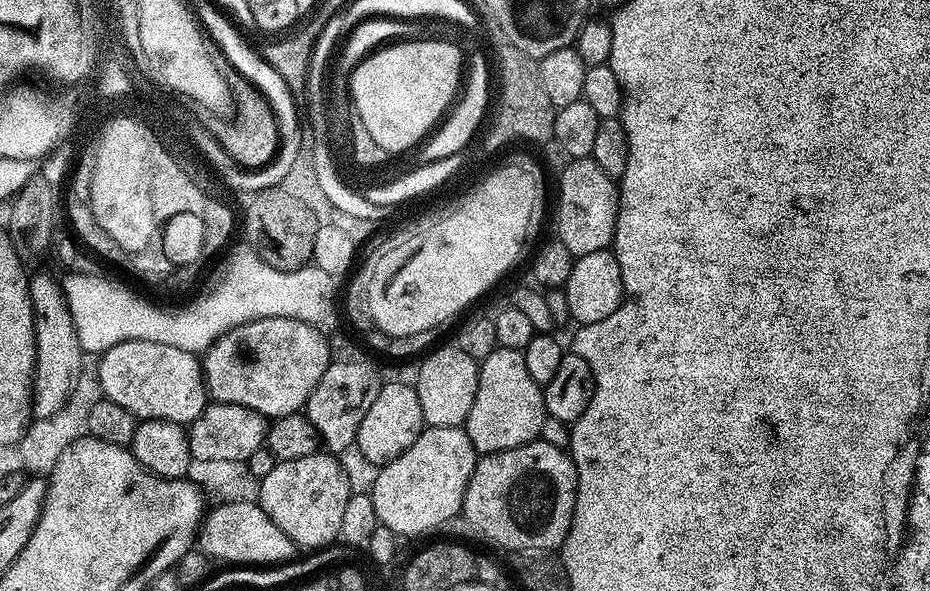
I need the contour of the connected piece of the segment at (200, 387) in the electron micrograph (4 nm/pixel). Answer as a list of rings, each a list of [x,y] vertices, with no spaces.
[[[127,340],[103,353],[99,357],[98,365],[103,395],[118,402],[118,406],[126,406],[126,410],[130,410],[140,420],[169,420],[188,426],[204,413],[204,405],[210,400],[204,370],[197,353],[178,350],[178,346],[166,346],[162,342]]]

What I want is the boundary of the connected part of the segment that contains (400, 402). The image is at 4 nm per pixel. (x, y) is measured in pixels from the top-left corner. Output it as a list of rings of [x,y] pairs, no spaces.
[[[396,380],[393,384],[381,383],[378,398],[374,398],[370,410],[366,410],[366,418],[362,418],[360,429],[356,435],[355,447],[375,466],[389,464],[398,458],[420,437],[425,430],[422,402],[418,402],[418,394],[411,383],[403,384]]]

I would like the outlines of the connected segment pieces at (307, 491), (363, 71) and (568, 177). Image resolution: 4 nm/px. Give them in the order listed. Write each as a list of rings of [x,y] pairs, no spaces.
[[[321,450],[310,454],[306,458],[294,458],[293,460],[281,460],[260,481],[260,497],[258,503],[260,509],[266,513],[297,546],[306,550],[319,550],[327,548],[340,535],[342,517],[346,515],[346,502],[352,497],[353,485],[348,485],[348,476],[344,468],[339,464],[335,455]]]
[[[444,38],[405,39],[403,42],[392,42],[373,51],[355,65],[350,79],[351,101],[356,115],[360,116],[371,137],[387,154],[394,154],[414,147],[428,131],[431,133],[437,127],[438,121],[449,111],[461,84],[460,52],[454,45],[447,44]]]
[[[576,158],[564,168],[560,176],[560,201],[556,204],[556,232],[555,235],[570,250],[575,258],[594,254],[594,250],[611,249],[616,239],[616,219],[620,213],[620,193],[618,184],[613,177],[607,176],[591,158]]]

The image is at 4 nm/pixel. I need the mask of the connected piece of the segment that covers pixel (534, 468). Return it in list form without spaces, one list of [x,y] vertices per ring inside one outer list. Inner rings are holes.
[[[534,439],[529,444],[523,444],[510,450],[501,452],[490,452],[481,455],[474,466],[474,474],[470,474],[470,482],[466,486],[464,495],[464,507],[462,509],[463,519],[468,519],[486,539],[492,544],[497,544],[500,548],[509,548],[512,554],[519,554],[525,550],[556,550],[561,547],[566,538],[566,534],[572,525],[572,515],[576,505],[576,468],[572,465],[571,455],[565,449],[550,446],[542,439]]]

